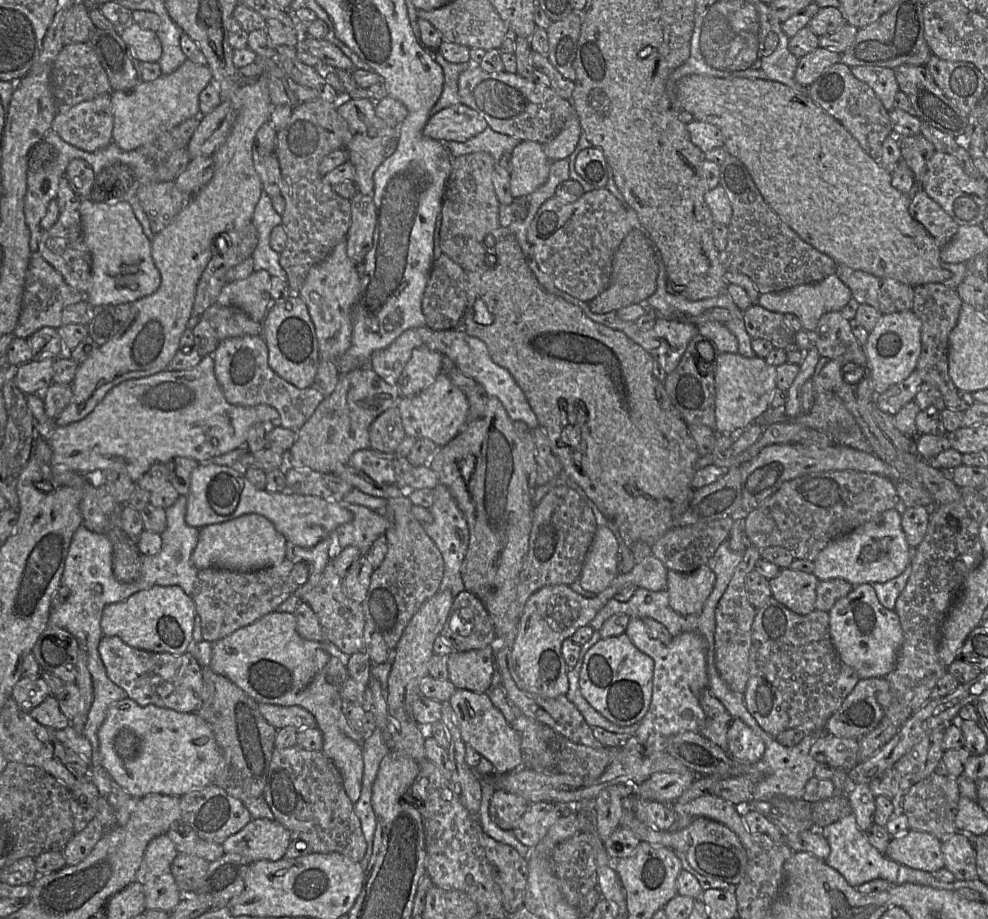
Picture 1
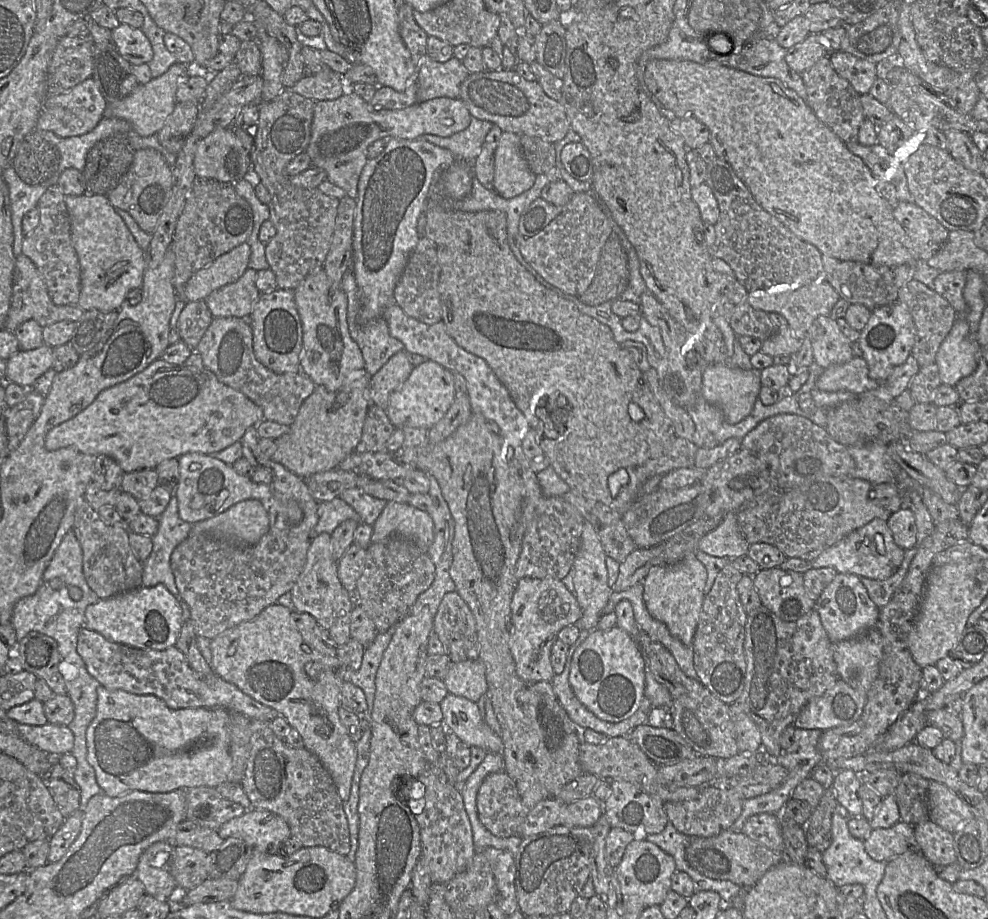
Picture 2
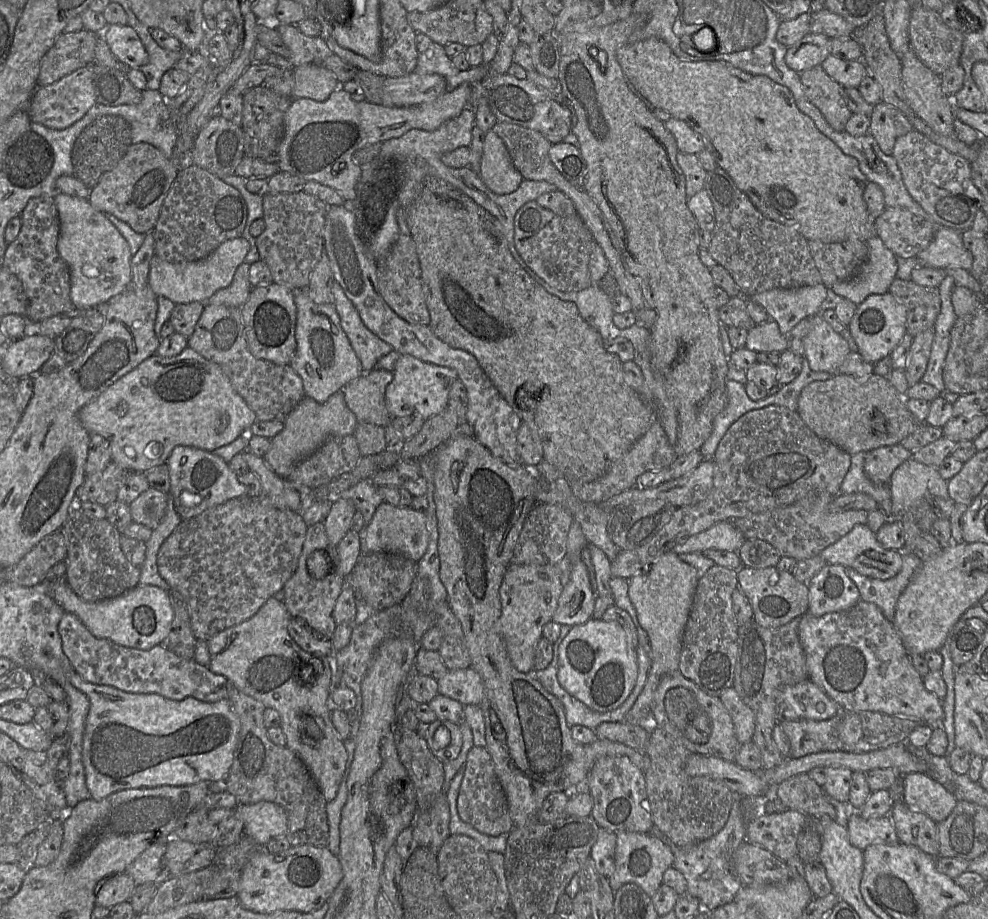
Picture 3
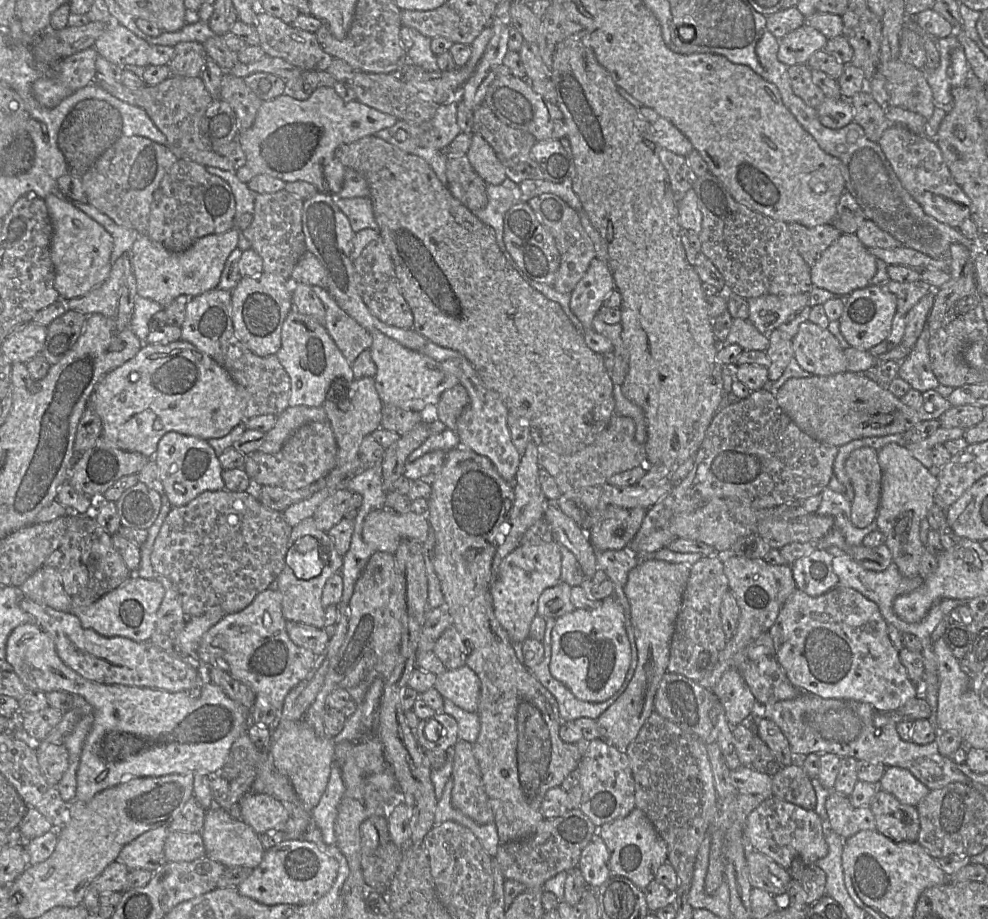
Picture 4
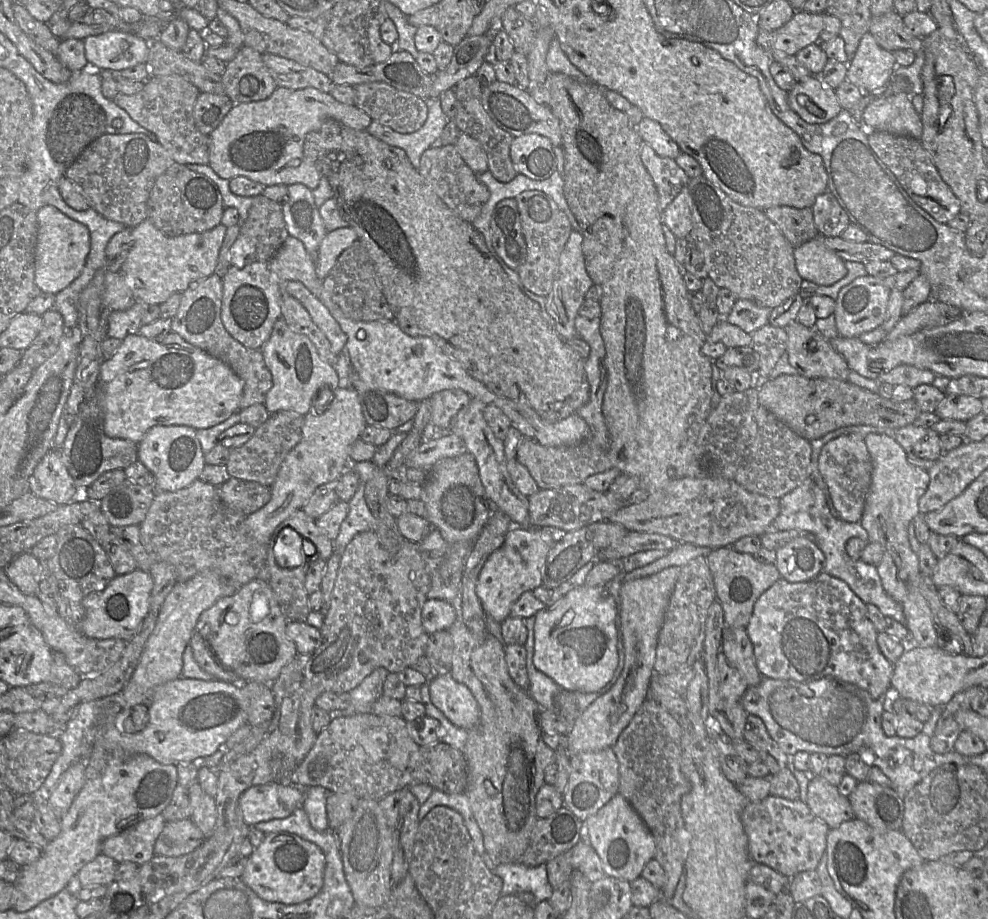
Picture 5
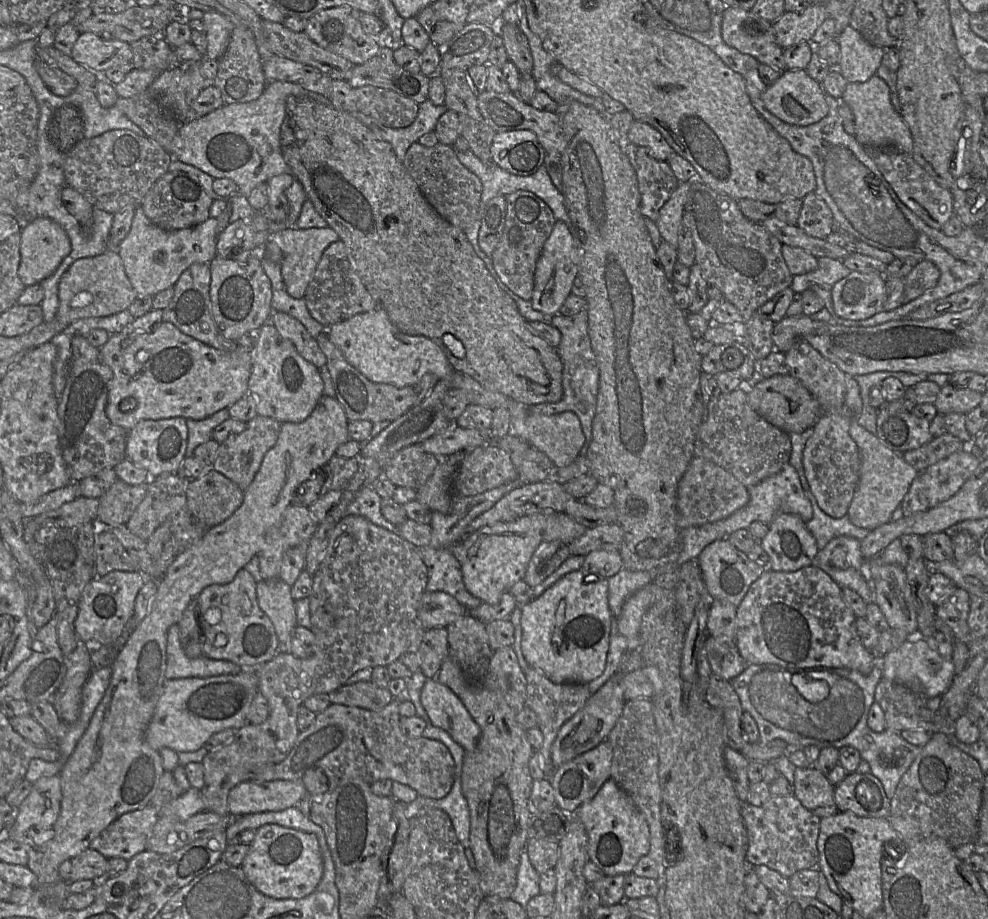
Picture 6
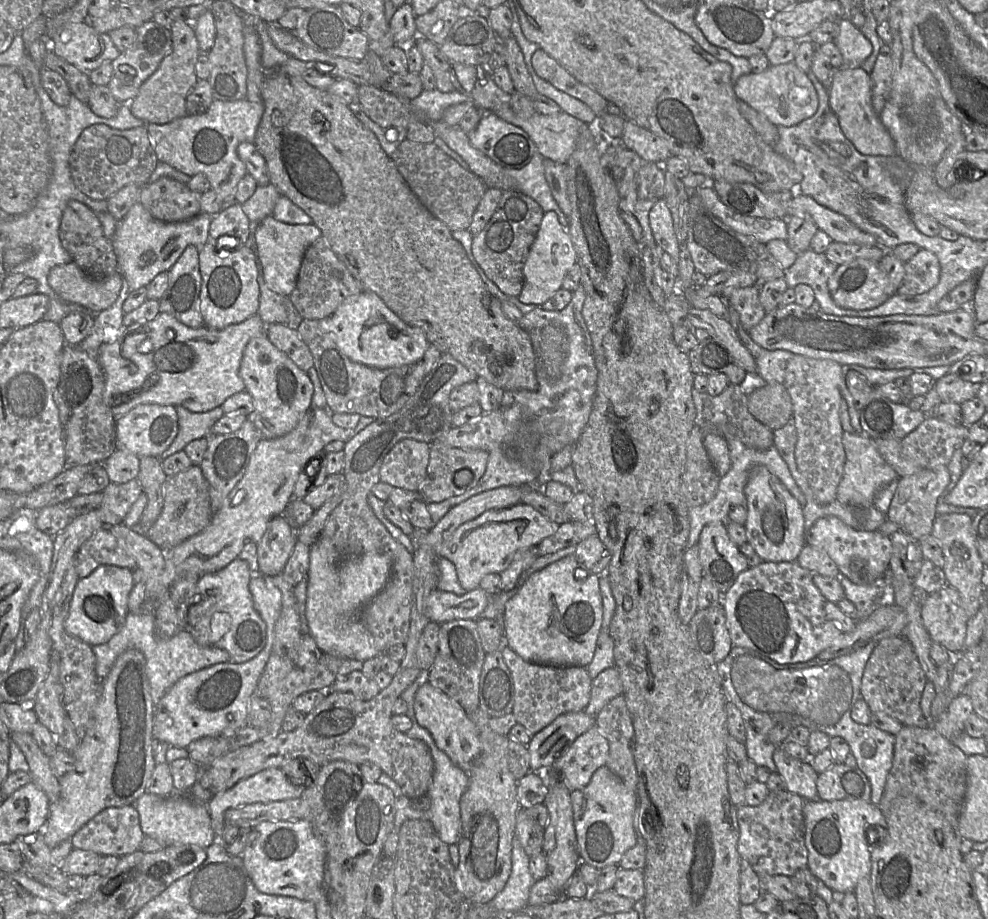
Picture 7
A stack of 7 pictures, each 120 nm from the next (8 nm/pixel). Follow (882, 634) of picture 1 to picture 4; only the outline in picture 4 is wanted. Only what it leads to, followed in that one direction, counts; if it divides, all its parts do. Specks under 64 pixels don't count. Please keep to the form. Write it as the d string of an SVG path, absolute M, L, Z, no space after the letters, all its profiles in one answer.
M816 549L793 562L790 567L797 588L817 597L838 586L839 578L833 570L832 560L828 551Z

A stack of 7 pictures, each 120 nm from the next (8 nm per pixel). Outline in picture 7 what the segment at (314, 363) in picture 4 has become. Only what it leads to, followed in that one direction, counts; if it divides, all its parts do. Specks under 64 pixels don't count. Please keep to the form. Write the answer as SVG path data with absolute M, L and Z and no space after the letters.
M266 332L248 342L239 375L254 405L248 420L253 422L265 440L279 438L292 431L311 408L314 393L311 379L287 354L271 343Z

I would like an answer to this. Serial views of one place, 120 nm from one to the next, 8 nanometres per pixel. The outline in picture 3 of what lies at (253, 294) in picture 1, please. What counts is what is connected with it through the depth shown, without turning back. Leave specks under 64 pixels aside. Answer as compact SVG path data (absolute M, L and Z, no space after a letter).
M245 261L235 271L231 284L218 290L205 302L204 305L224 305L232 308L241 308L247 301L252 285L249 280L249 267Z

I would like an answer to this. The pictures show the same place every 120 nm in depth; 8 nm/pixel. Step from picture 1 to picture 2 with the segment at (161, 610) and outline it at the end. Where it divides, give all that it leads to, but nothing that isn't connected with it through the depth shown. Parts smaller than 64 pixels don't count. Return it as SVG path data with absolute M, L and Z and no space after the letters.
M158 584L101 599L85 610L84 627L107 640L142 650L164 650L175 646L183 624L182 608L167 588Z

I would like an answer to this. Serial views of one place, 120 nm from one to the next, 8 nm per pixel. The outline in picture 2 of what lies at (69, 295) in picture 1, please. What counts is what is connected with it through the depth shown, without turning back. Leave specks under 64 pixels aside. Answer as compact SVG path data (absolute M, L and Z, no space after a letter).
M23 254L16 257L13 271L13 291L11 304L5 321L5 328L10 332L28 320L35 320L39 325L47 325L60 321L79 321L85 311L76 305L56 305L53 303L45 284L44 278L35 264Z

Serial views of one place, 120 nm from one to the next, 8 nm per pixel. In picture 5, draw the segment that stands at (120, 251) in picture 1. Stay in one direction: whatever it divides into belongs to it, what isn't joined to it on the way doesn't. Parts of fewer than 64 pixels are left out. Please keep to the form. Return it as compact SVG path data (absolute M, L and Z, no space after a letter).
M45 205L37 211L37 223L34 280L42 292L55 295L81 274L90 250L90 235L85 225L67 217L52 205Z

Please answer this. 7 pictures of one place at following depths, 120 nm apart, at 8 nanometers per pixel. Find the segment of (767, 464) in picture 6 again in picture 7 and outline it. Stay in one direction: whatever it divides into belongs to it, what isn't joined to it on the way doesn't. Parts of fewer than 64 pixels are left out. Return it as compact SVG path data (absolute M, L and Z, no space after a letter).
M729 384L726 389L717 396L710 396L704 402L703 415L709 432L719 433L725 440L735 438L746 447L754 450L767 450L774 446L773 430L759 422L748 410L747 395L741 390L740 385Z

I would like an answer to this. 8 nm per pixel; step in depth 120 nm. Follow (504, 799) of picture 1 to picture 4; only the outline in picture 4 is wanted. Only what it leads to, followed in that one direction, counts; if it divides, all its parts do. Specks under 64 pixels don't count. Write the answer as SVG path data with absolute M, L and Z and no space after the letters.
M458 740L452 748L453 770L451 802L455 809L478 824L494 822L494 812L486 793L473 744Z

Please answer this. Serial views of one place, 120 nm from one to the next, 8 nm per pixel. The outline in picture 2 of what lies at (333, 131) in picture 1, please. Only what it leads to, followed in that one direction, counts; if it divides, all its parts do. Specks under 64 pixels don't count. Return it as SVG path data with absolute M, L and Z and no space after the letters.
M285 88L273 100L256 103L259 116L253 129L251 168L271 196L269 221L276 233L265 245L265 256L276 276L278 288L285 290L295 290L310 274L323 266L336 226L339 200L317 188L305 189L293 185L285 172L287 164L304 153L308 146L315 102L298 95L291 88Z

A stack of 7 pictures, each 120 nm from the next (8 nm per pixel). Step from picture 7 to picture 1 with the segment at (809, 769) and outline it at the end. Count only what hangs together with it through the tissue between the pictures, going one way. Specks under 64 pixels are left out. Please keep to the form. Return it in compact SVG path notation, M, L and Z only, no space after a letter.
M909 829L900 836L892 836L885 855L901 865L927 872L935 872L941 868L945 868L941 840L926 832Z

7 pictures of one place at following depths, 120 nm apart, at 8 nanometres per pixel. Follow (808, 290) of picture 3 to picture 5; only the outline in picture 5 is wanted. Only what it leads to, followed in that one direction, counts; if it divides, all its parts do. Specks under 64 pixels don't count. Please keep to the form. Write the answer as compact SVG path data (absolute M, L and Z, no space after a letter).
M737 299L726 320L751 334L769 323L772 308L761 307L752 301Z

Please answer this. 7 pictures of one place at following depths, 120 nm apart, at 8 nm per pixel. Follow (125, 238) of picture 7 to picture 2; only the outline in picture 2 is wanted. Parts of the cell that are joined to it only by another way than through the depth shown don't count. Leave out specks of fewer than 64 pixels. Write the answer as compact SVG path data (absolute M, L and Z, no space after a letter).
M247 243L219 256L185 283L185 299L189 302L205 301L215 290L236 282L247 270L250 256L251 247Z

